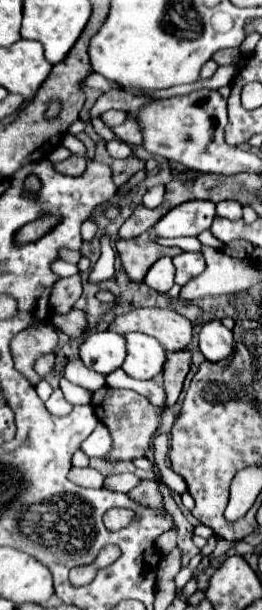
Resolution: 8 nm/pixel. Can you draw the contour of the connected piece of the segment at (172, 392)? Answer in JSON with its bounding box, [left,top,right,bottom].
[163,349,191,407]

